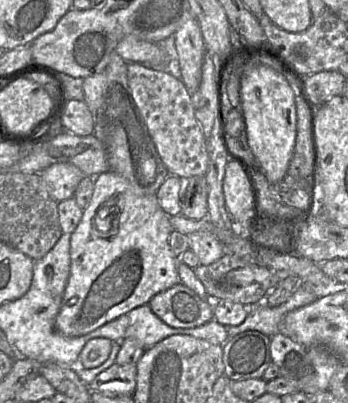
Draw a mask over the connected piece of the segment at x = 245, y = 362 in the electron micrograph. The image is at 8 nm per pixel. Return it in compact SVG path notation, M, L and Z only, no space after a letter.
M248 330L223 344L224 375L232 381L260 379L271 362L270 338Z

